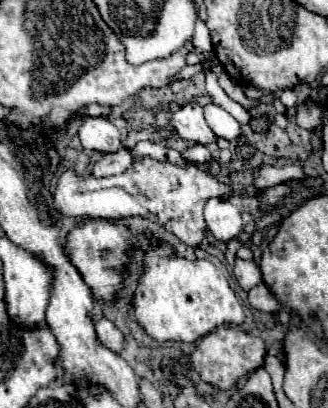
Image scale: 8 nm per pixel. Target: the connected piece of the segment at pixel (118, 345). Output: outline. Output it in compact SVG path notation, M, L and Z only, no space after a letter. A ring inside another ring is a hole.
M106 317L94 319L94 327L96 327L96 335L98 335L100 343L106 349L110 349L114 353L122 351L122 347L124 347L124 335L116 329L116 325L110 319L106 319Z

